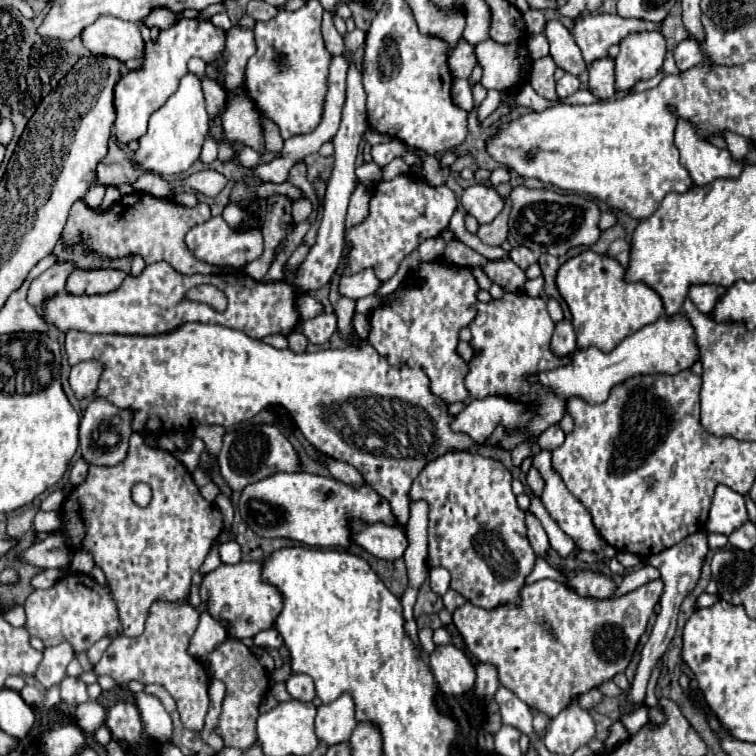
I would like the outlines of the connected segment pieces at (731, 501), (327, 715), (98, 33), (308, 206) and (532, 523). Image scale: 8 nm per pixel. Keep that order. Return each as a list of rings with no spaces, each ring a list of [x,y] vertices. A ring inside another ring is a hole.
[[[720,484],[714,492],[706,530],[730,536],[736,528],[740,528],[746,522],[748,522],[748,514],[746,514],[744,496],[734,492],[732,488]]]
[[[342,694],[332,704],[320,706],[316,716],[316,736],[326,746],[336,746],[348,740],[352,730],[356,728],[354,718],[354,700],[348,694]]]
[[[100,16],[94,24],[80,32],[80,40],[92,54],[116,56],[120,62],[140,56],[144,48],[140,24],[114,16]]]
[[[306,198],[306,200],[298,200],[294,204],[294,222],[302,222],[308,218],[308,214],[312,212],[312,202]]]
[[[526,510],[526,528],[528,528],[528,540],[530,540],[530,546],[534,548],[536,554],[544,556],[546,550],[550,548],[550,542],[548,542],[548,536],[546,536],[542,524],[538,522],[538,518],[536,518],[530,510]]]

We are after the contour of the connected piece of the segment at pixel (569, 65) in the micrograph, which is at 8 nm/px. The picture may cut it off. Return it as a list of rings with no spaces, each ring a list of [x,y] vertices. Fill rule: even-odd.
[[[548,20],[544,36],[550,44],[550,54],[556,62],[556,66],[560,66],[562,70],[576,74],[576,76],[586,70],[586,64],[584,64],[584,58],[580,56],[578,44],[574,42],[572,34],[560,20]]]

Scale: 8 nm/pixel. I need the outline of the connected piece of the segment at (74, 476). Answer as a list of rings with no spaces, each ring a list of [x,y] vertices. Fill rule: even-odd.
[[[78,460],[70,470],[70,482],[74,486],[78,486],[86,480],[86,474],[88,474],[88,464],[84,464],[84,460]]]

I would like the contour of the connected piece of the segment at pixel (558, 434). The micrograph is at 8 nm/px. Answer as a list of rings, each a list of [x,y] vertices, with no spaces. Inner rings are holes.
[[[556,424],[556,426],[552,426],[552,428],[548,428],[540,438],[538,438],[538,446],[540,446],[540,450],[556,450],[560,444],[564,442],[564,432],[562,432],[562,428]]]

